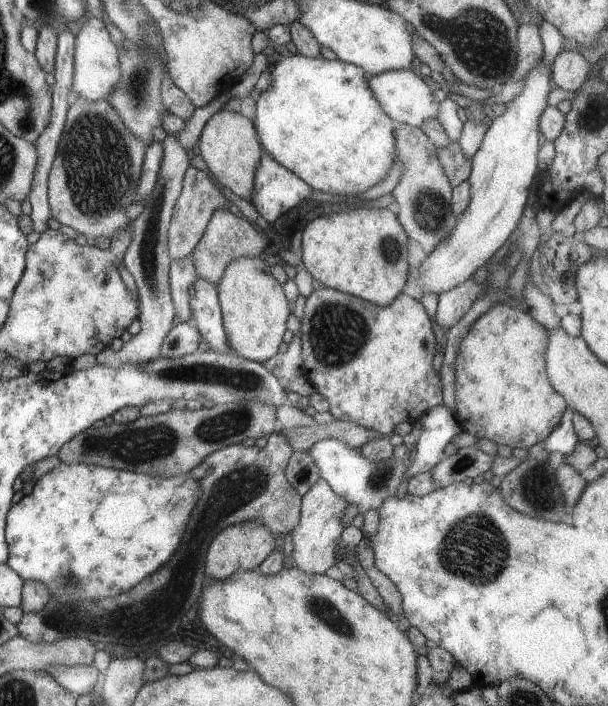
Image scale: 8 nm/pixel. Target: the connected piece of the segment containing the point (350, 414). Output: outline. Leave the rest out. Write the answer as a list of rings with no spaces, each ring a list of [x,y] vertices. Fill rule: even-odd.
[[[329,287],[315,288],[308,294],[305,299],[303,316],[300,321],[300,339],[302,340],[301,349],[301,368],[303,376],[310,382],[315,393],[319,393],[329,403],[328,411],[333,415],[333,418],[338,421],[352,422],[363,428],[368,428],[378,432],[380,436],[389,437],[393,434],[394,426],[399,422],[417,421],[423,414],[435,405],[442,404],[442,390],[439,376],[433,369],[431,362],[437,351],[436,342],[433,332],[431,331],[431,322],[425,313],[423,306],[419,301],[414,300],[406,294],[399,293],[391,301],[391,304],[380,307],[372,302],[360,299],[359,297],[333,290]]]

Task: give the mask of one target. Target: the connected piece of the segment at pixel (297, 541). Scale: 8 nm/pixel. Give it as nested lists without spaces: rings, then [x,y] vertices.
[[[321,478],[300,497],[299,522],[290,530],[291,560],[300,571],[324,575],[325,570],[338,560],[335,546],[339,545],[340,534],[343,530],[341,517],[347,505],[348,502],[343,497],[337,496]]]

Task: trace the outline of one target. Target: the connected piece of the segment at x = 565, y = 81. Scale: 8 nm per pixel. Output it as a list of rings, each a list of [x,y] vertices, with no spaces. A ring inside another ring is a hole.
[[[577,51],[558,52],[550,64],[553,84],[567,91],[576,91],[592,73],[591,65]]]

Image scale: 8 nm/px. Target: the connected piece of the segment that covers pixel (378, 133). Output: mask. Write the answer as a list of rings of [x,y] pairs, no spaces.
[[[294,54],[275,62],[271,66],[270,77],[272,84],[255,100],[253,121],[263,152],[303,180],[313,191],[330,195],[357,196],[383,180],[395,161],[394,128],[397,123],[382,111],[362,68],[339,59],[325,59],[321,54],[316,57]]]

